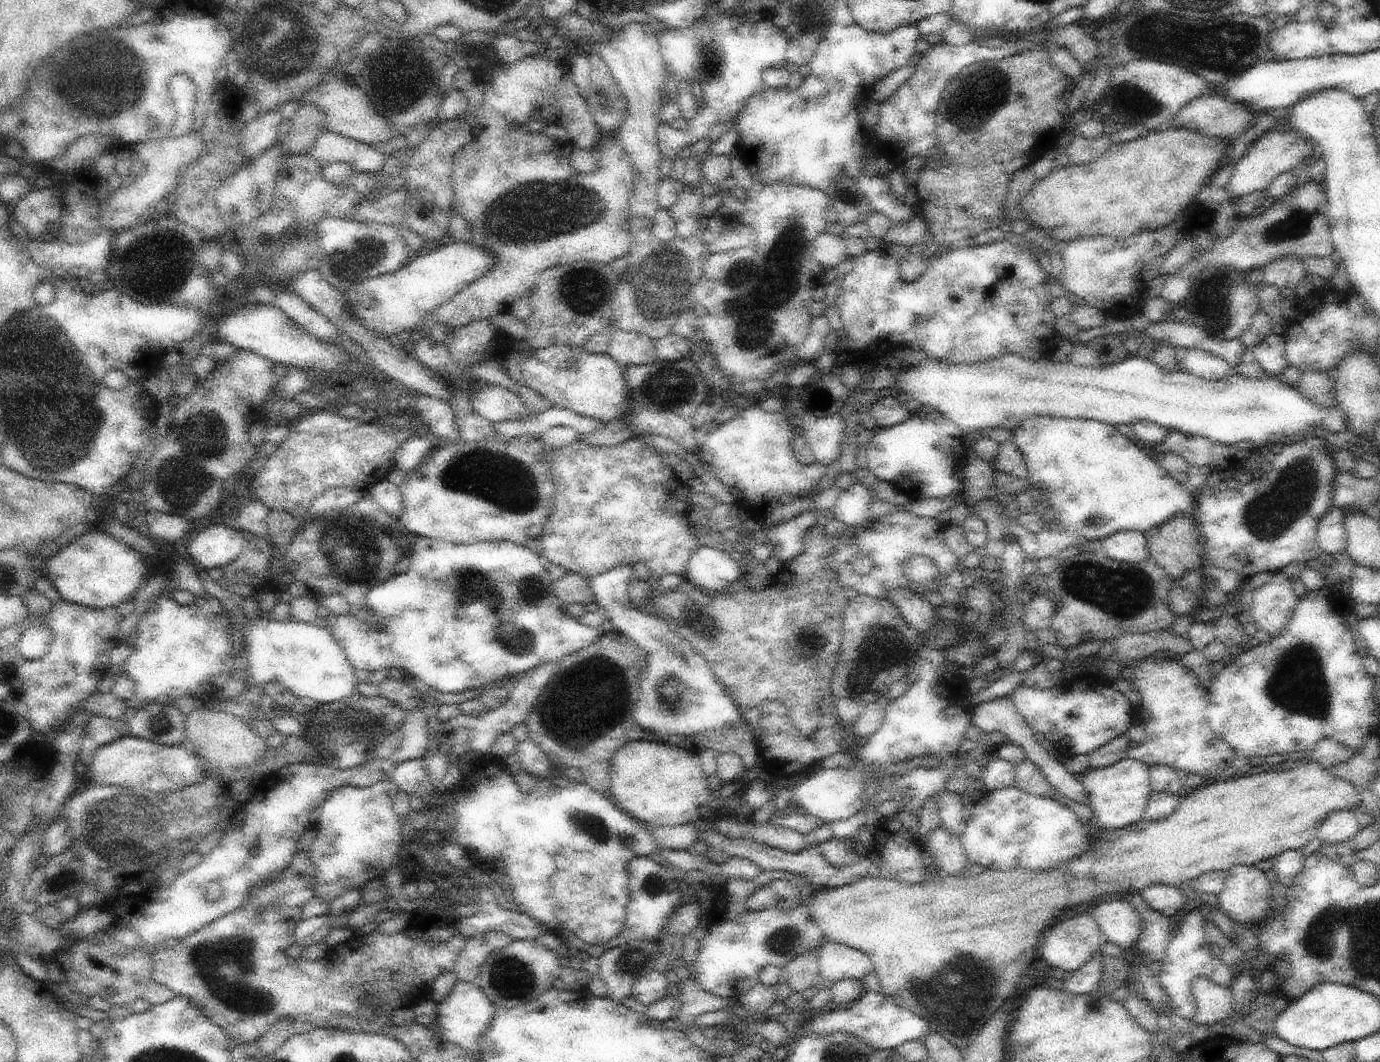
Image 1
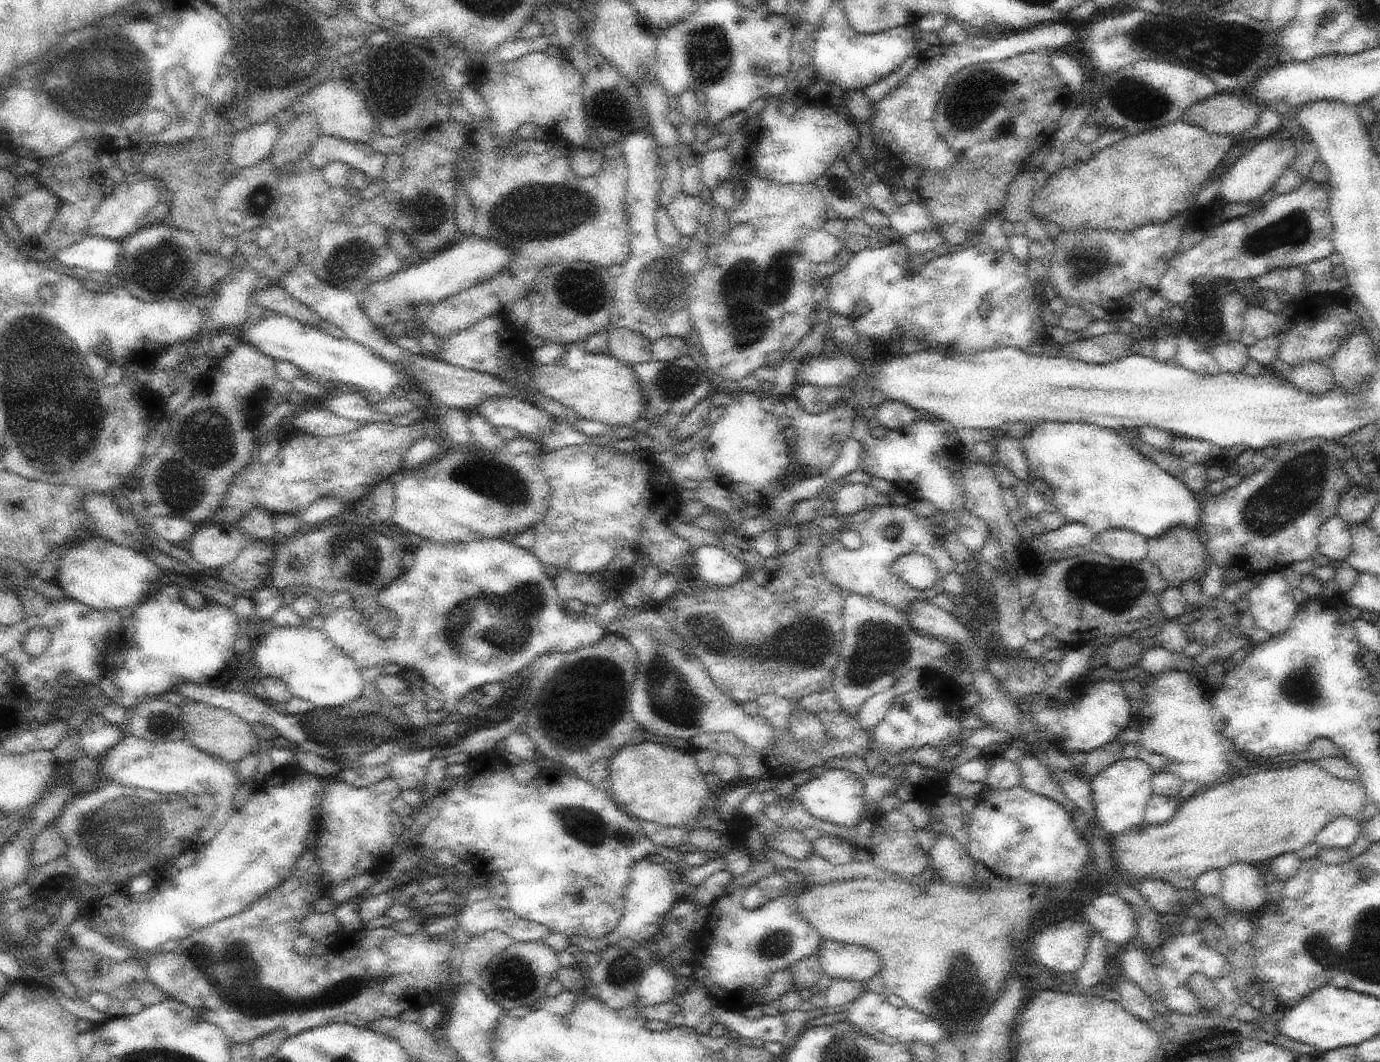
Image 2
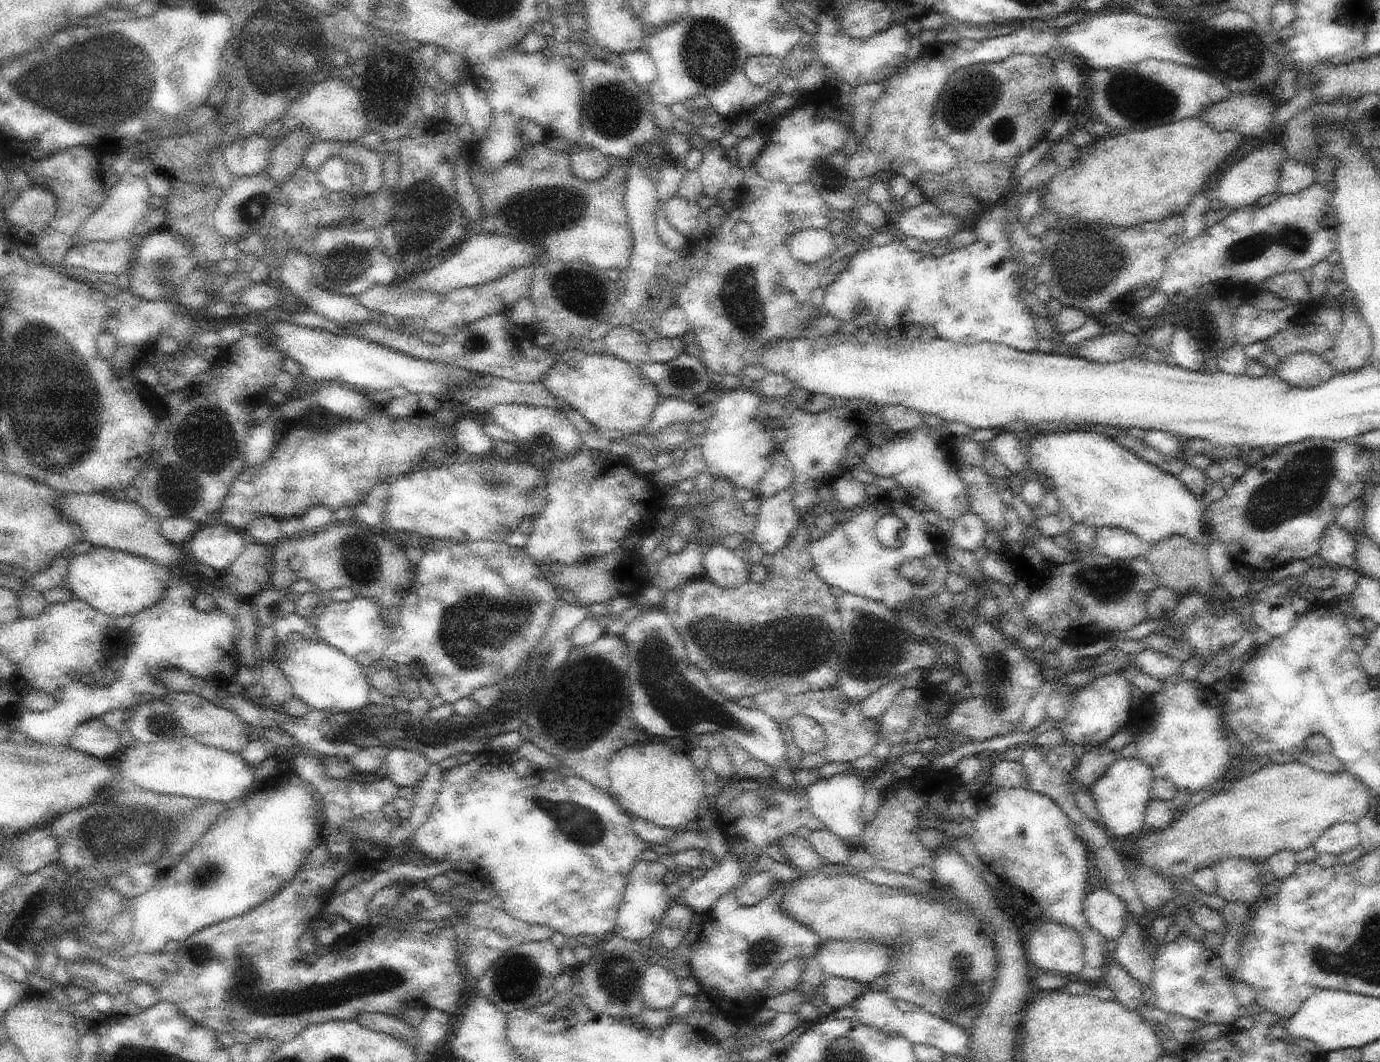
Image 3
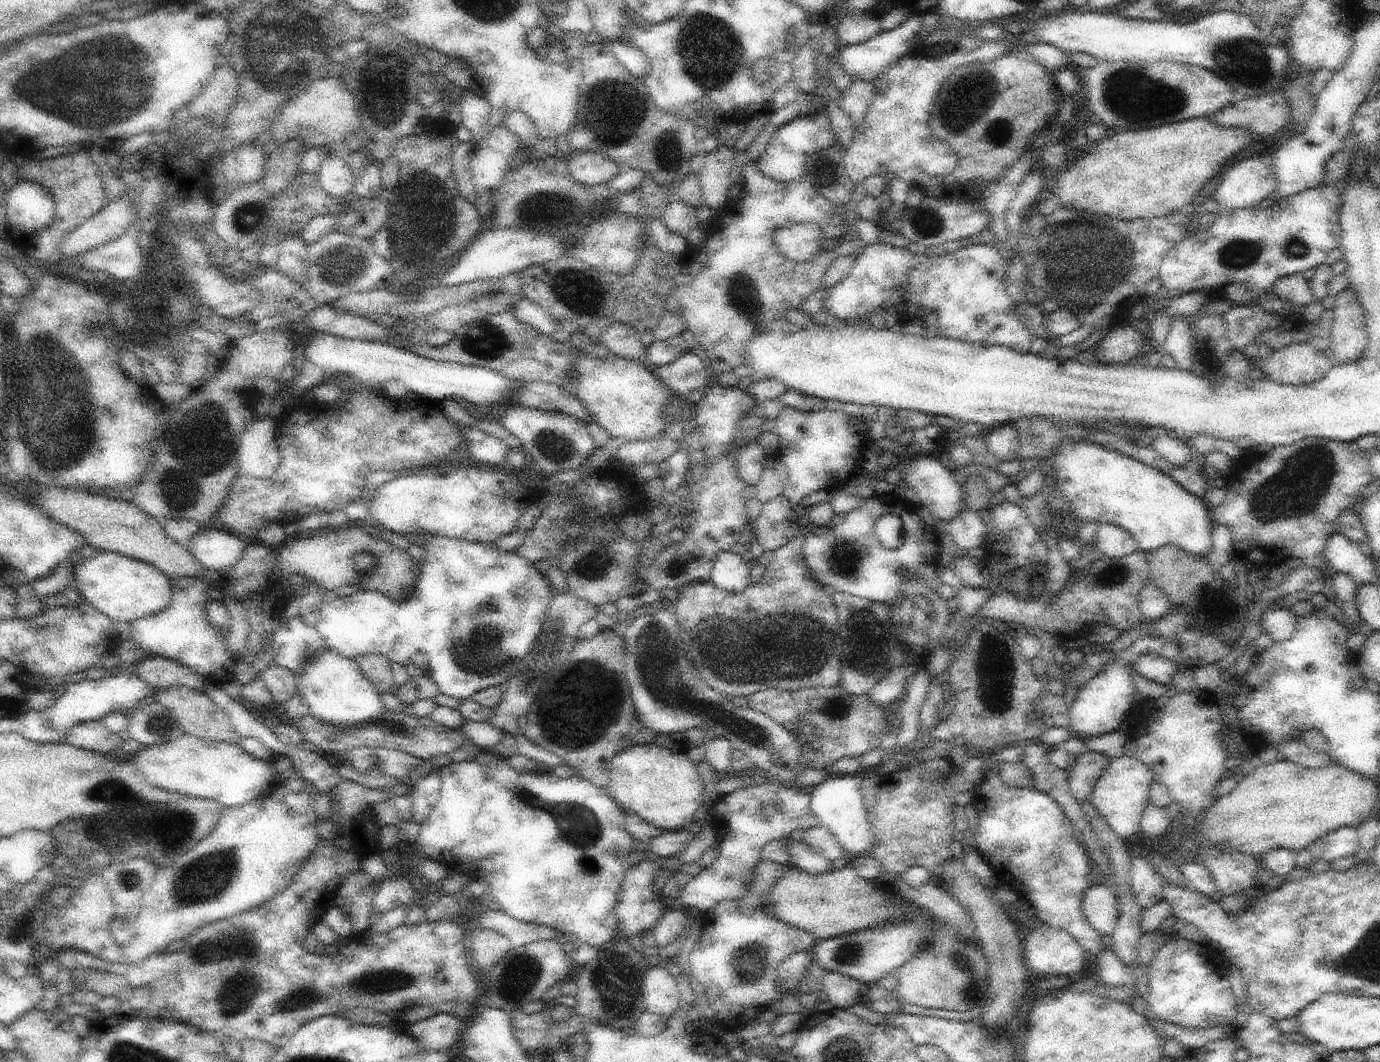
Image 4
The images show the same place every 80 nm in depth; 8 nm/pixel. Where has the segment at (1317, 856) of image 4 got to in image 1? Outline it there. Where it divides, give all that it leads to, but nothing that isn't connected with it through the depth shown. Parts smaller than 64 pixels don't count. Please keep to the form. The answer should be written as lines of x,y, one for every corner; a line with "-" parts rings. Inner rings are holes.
1353,810
1332,811
1318,829
1317,838
1322,843
1340,844
1357,836
1361,831

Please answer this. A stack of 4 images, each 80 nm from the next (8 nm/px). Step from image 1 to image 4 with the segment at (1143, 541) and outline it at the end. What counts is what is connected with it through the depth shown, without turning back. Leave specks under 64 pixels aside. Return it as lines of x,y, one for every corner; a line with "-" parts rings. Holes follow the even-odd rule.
1100,523
1092,551
1096,555
1109,558
1123,558
1140,549
1136,540
1120,526

